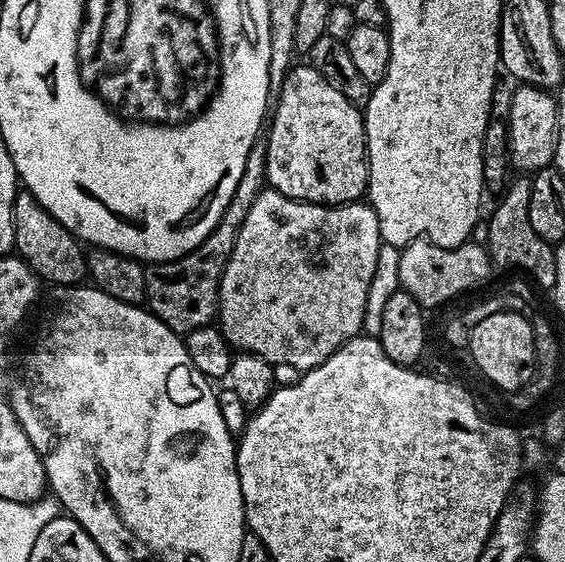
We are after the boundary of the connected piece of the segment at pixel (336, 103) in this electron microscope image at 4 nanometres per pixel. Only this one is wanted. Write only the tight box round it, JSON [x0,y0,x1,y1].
[264,66,368,205]

